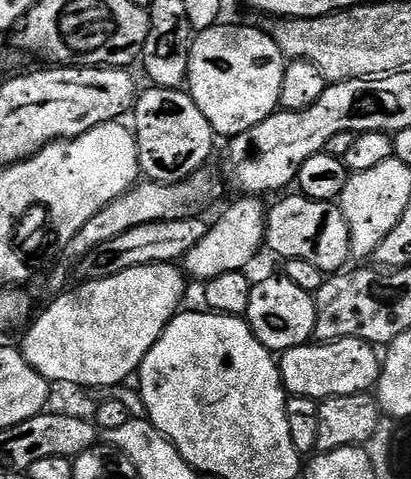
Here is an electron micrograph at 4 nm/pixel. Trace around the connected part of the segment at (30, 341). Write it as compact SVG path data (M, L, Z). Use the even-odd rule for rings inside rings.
M157 263L137 265L102 280L78 283L78 288L70 287L53 298L46 306L45 313L41 317L38 315L28 325L29 333L26 334L25 341L19 344L19 350L30 366L43 374L45 380L73 382L84 390L116 389L125 384L124 380L132 372L134 375L140 369L151 346L159 342L163 330L178 315L182 307L181 299L185 296L185 280L187 281L186 273L176 263Z

